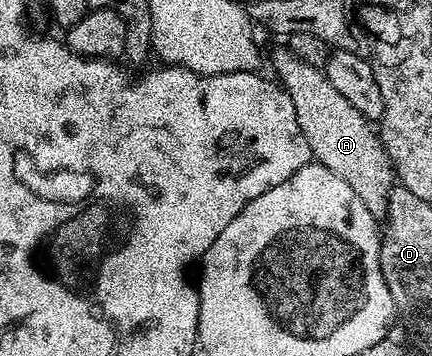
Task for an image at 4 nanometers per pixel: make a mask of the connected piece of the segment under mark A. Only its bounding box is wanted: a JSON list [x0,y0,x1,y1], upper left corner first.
[271,47,395,220]

